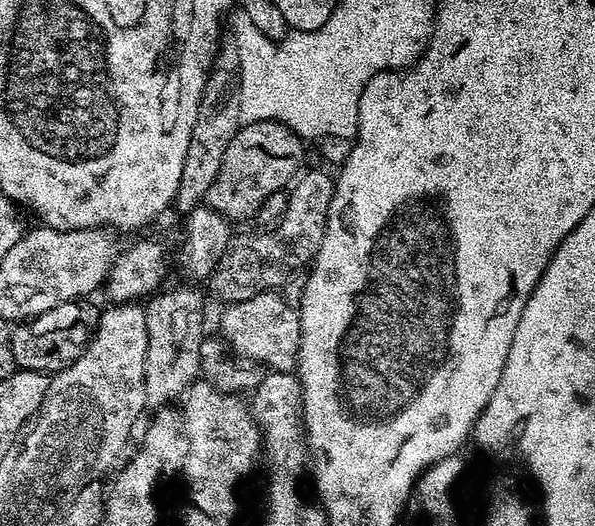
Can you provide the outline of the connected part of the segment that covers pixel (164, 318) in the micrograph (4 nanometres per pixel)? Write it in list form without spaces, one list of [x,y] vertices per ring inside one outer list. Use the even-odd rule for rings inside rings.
[[[190,286],[163,288],[145,303],[144,309],[148,324],[148,356],[144,356],[146,405],[162,408],[181,399],[187,386],[199,381],[200,344],[204,337],[202,294]]]

